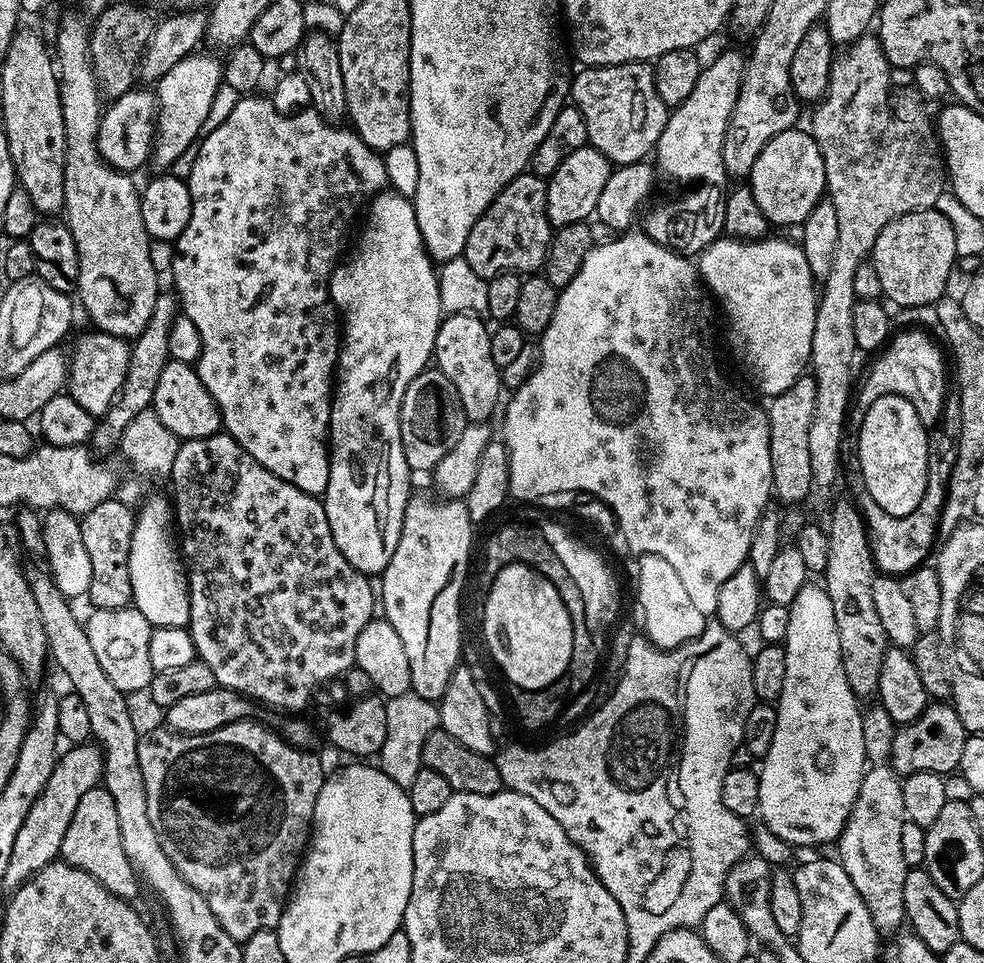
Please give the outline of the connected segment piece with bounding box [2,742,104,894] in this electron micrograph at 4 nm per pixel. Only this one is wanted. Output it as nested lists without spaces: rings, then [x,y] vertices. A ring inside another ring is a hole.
[[[85,742],[69,747],[69,752],[57,759],[54,774],[50,774],[50,782],[38,794],[34,806],[30,806],[30,814],[26,814],[26,822],[22,822],[17,836],[14,837],[14,850],[10,854],[10,863],[6,866],[6,874],[2,878],[5,893],[11,894],[24,885],[42,866],[52,863],[60,854],[62,838],[66,838],[66,829],[70,826],[70,818],[74,818],[74,809],[78,806],[78,798],[86,794],[86,790],[97,787],[104,774],[104,753],[95,743]]]

